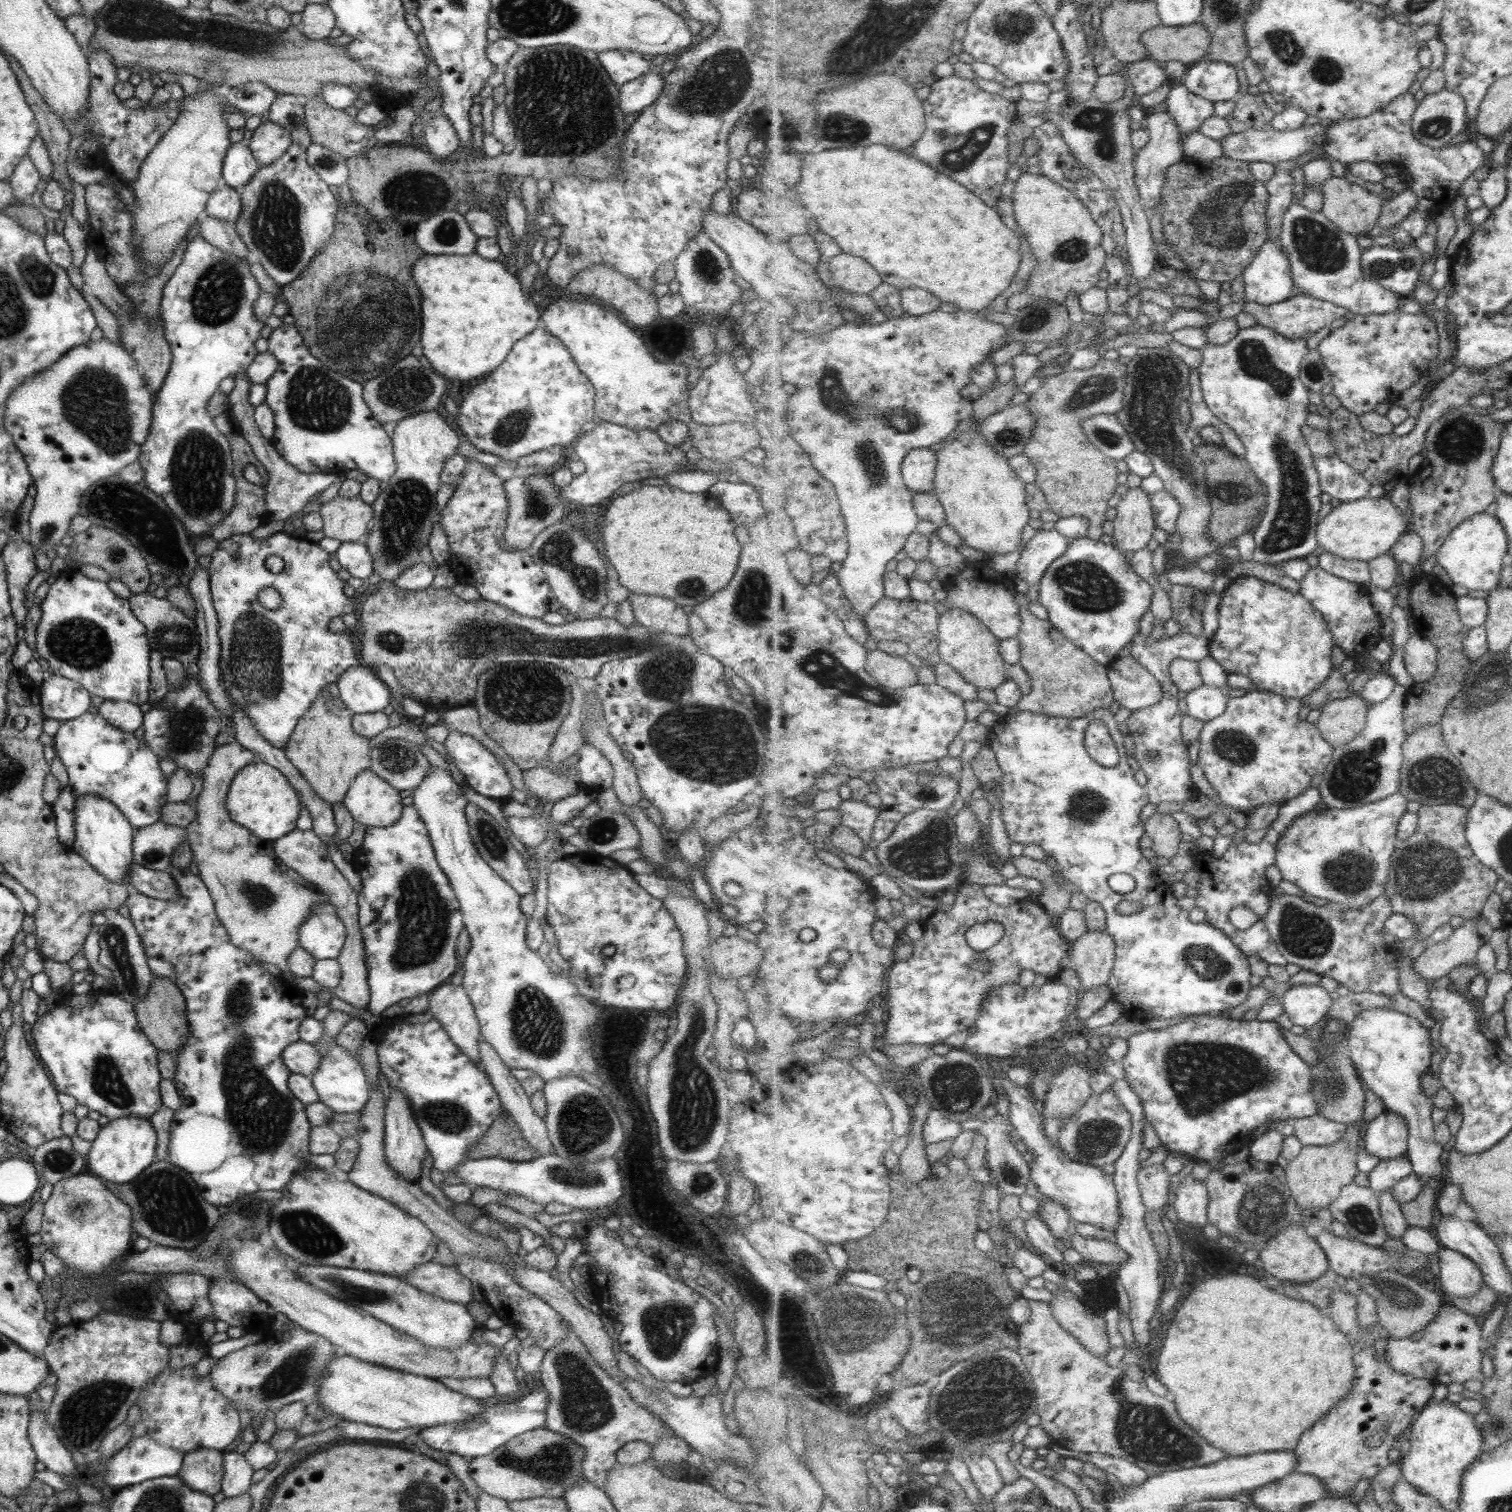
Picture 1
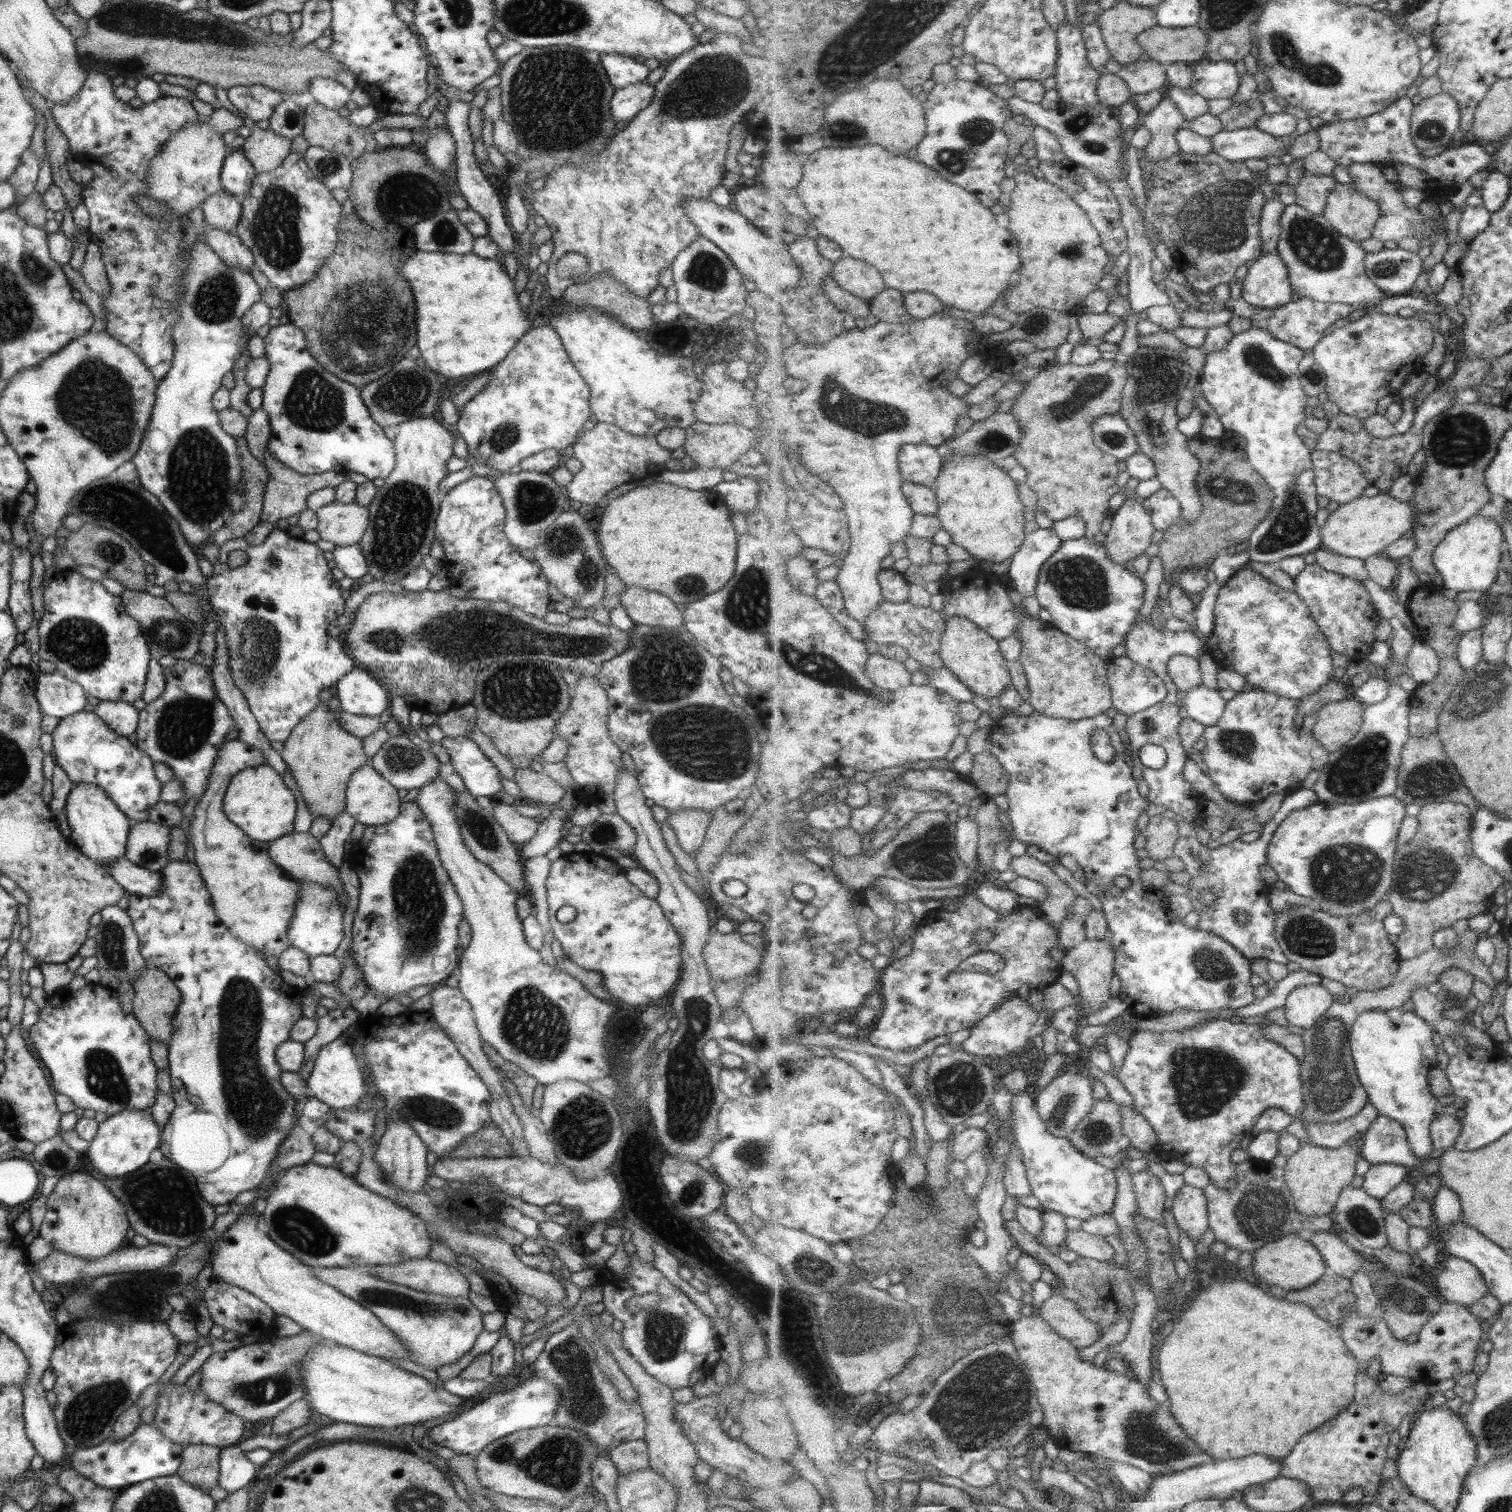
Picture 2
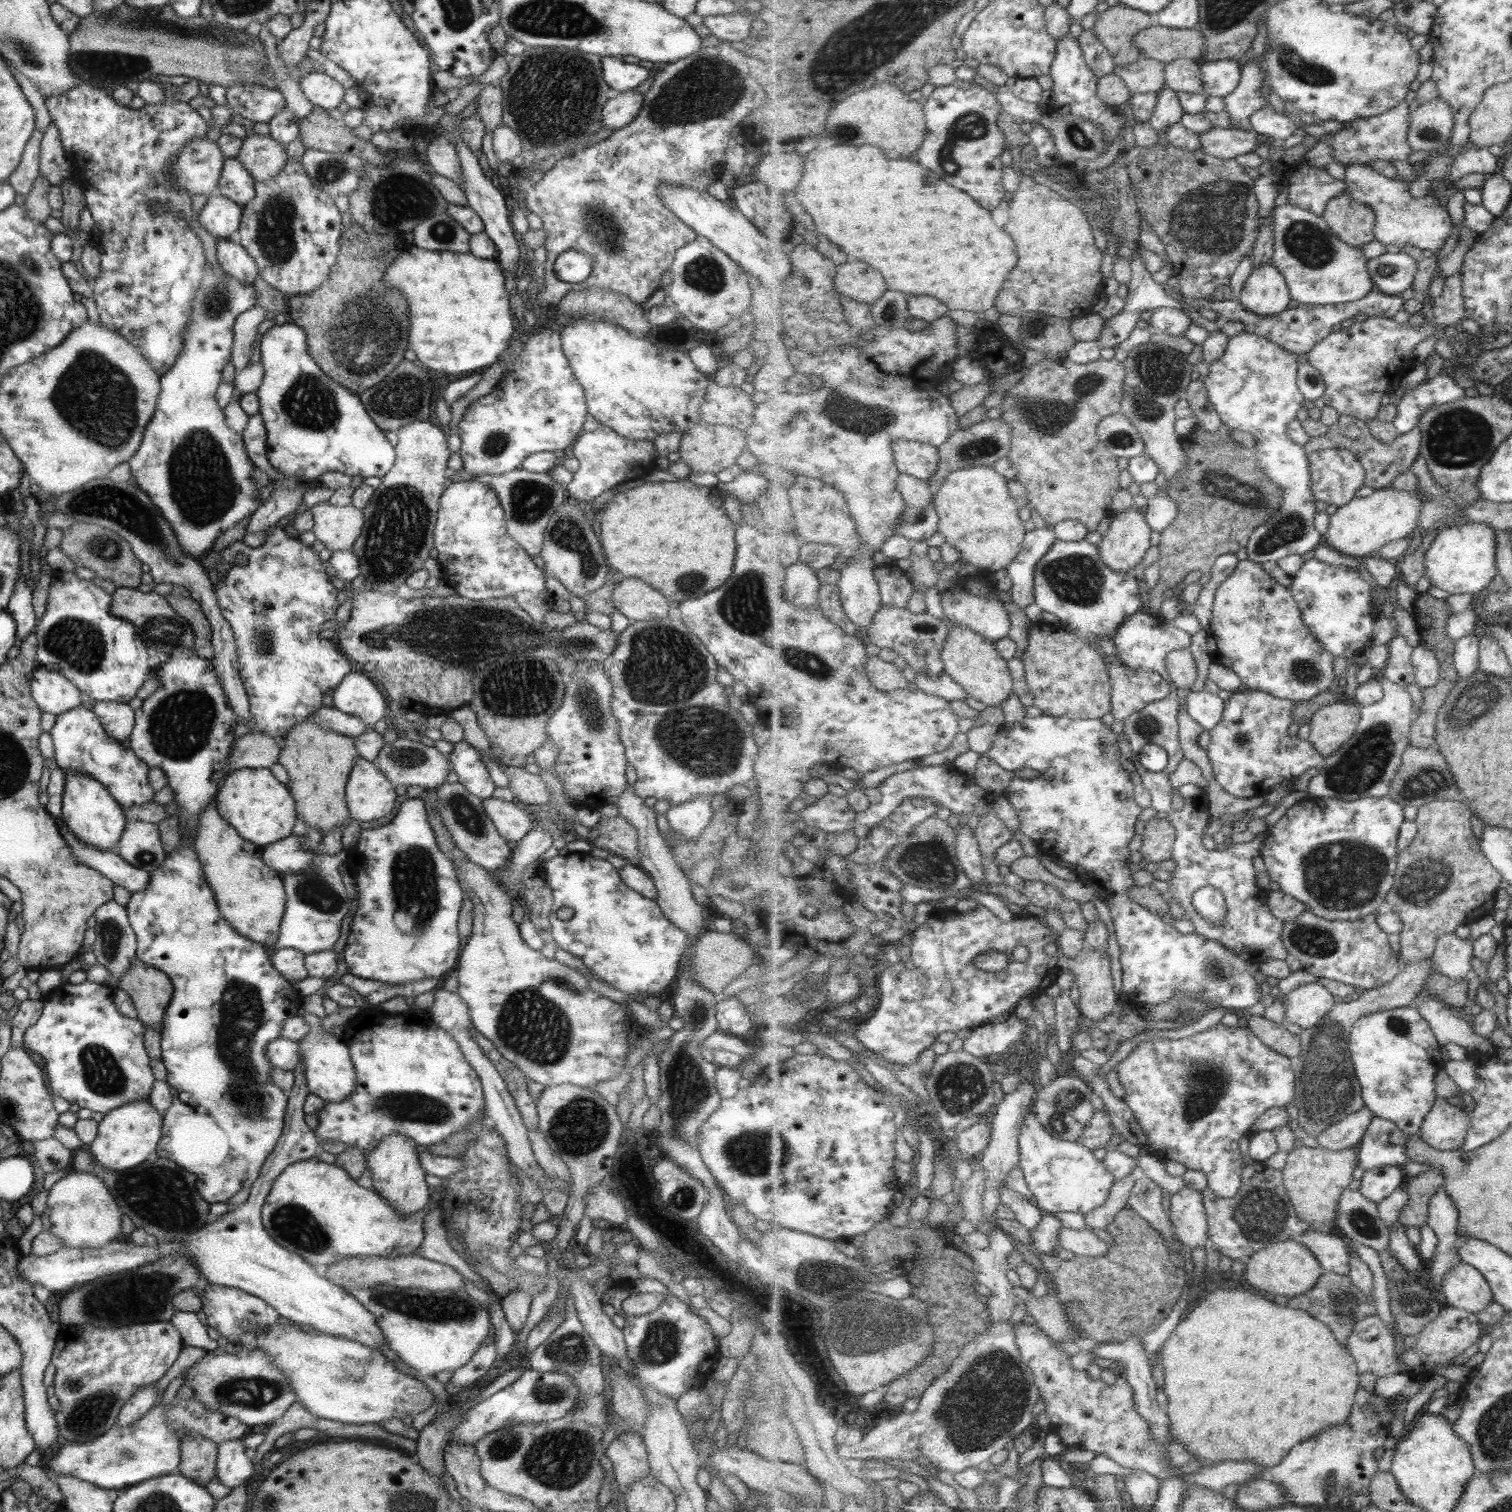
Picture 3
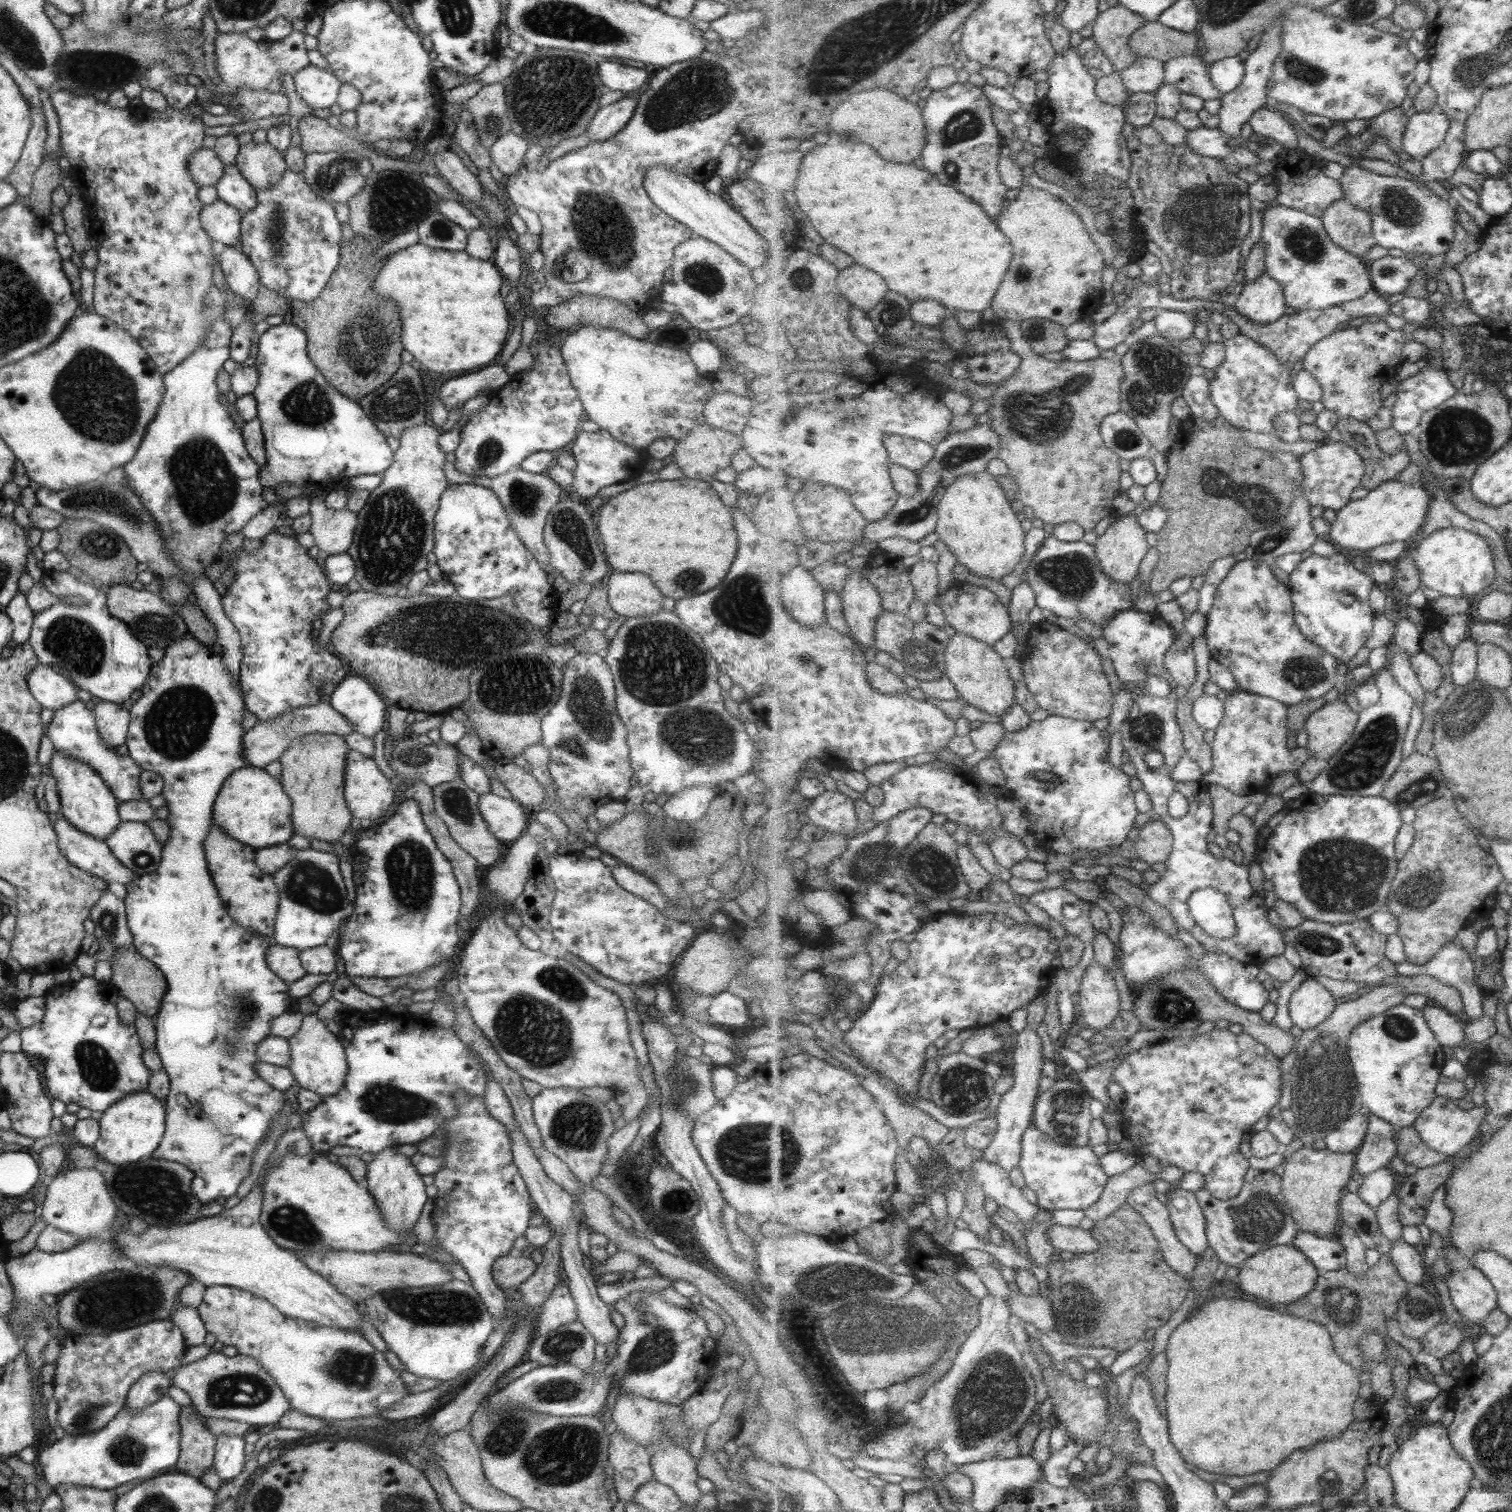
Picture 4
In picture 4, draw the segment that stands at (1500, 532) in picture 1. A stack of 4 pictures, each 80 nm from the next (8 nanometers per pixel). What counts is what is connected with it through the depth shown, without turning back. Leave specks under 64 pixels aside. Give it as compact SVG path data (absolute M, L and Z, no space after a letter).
M1445 528L1433 532L1415 550L1409 549L1417 569L1421 571L1421 581L1425 588L1448 597L1473 598L1491 586L1497 578L1496 561L1493 550L1486 538L1465 530L1465 528Z

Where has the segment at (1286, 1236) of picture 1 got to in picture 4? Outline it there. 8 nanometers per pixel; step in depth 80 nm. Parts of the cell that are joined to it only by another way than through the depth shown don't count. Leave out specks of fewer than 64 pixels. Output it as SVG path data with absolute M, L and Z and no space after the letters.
M1279 1244L1246 1260L1246 1264L1239 1268L1239 1288L1244 1295L1252 1295L1261 1304L1274 1306L1275 1304L1289 1305L1304 1298L1315 1287L1320 1276L1320 1270L1295 1245Z

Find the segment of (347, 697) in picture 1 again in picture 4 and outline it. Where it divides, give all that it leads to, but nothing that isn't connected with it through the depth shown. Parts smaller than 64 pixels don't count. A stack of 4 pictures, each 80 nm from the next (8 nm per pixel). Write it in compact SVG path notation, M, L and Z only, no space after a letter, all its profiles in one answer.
M345 676L336 684L326 701L343 716L353 731L367 738L373 738L386 722L387 703L362 677Z

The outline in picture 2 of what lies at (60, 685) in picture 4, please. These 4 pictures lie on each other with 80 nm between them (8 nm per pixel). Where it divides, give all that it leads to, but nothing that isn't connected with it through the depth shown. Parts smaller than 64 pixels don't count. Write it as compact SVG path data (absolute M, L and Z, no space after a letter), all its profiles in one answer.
M55 670L34 677L34 699L42 715L60 719L88 708L87 694L77 683L67 680Z

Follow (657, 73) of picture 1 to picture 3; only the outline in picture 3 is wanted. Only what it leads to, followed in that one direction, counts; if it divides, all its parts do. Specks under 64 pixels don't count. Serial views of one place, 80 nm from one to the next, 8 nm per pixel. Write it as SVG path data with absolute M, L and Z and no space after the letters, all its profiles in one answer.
M636 88L619 93L604 103L600 125L611 132L623 128L641 110L641 104L643 104L643 94L636 92Z

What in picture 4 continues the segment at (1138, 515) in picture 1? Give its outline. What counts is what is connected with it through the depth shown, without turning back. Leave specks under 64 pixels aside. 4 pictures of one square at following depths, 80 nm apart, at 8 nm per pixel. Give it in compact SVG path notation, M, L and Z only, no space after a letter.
M1132 514L1118 519L1096 540L1094 546L1105 575L1115 583L1129 585L1139 575L1139 566L1150 548L1145 540L1149 531L1141 527L1139 518Z

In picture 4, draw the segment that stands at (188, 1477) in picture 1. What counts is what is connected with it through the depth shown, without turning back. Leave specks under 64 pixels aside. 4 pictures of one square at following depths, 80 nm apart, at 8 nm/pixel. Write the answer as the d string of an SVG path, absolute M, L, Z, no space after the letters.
M180 1406L178 1415L180 1451L174 1466L179 1473L199 1479L213 1466L216 1438L191 1407Z

